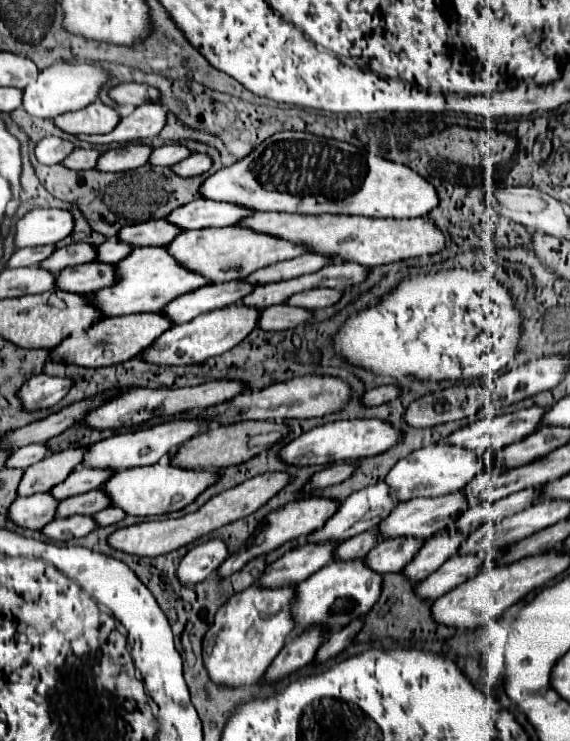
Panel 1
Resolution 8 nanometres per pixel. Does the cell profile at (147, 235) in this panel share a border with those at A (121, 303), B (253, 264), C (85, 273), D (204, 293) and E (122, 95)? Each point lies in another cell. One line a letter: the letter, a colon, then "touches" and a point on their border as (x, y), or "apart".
A: touches (147, 246)
B: touches (172, 239)
C: apart
D: apart
E: apart

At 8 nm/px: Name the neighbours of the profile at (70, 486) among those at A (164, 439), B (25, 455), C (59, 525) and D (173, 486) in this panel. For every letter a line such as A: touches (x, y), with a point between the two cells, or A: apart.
A: touches (97, 468)
B: apart
C: apart
D: touches (106, 480)

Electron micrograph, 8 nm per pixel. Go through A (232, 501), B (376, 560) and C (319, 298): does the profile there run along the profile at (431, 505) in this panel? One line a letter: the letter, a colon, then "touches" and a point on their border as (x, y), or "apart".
A: apart
B: touches (401, 536)
C: apart

